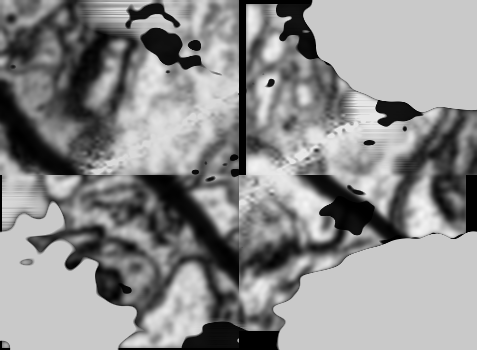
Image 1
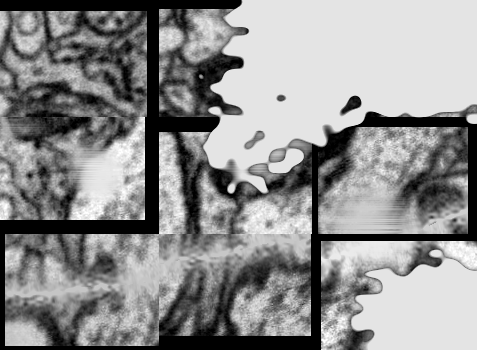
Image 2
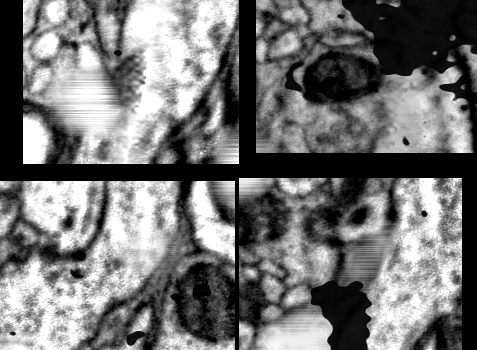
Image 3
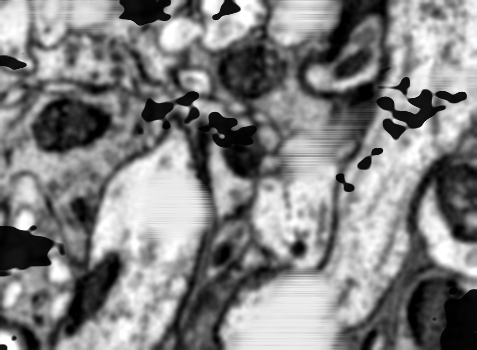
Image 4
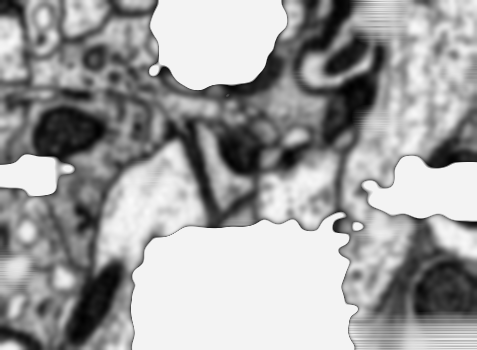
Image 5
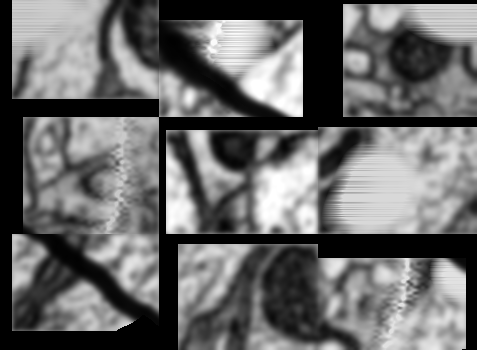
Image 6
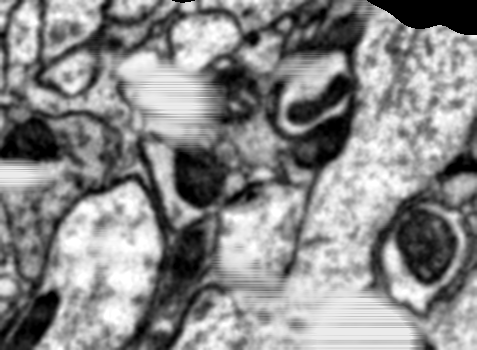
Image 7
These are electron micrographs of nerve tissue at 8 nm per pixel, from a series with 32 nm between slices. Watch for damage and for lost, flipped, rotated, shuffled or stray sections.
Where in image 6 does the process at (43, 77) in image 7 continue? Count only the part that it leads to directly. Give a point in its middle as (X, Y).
(103, 182)

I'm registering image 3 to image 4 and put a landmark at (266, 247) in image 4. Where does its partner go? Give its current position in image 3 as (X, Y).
(35, 221)

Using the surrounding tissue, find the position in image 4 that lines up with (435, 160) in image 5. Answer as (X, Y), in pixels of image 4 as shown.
(434, 171)

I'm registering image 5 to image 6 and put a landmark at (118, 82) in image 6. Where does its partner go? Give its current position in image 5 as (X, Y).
(433, 241)

